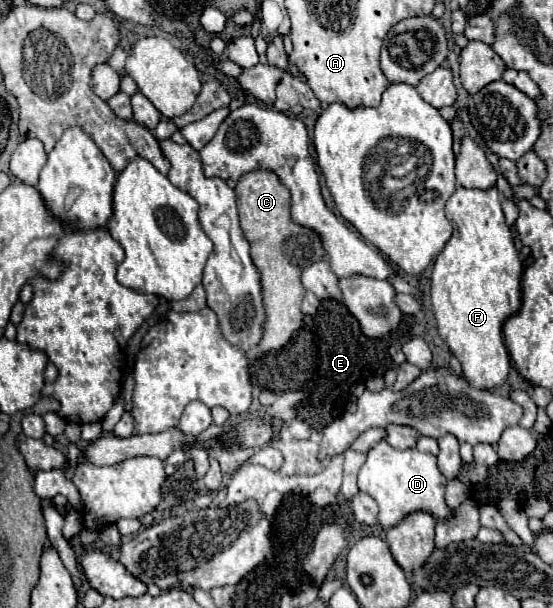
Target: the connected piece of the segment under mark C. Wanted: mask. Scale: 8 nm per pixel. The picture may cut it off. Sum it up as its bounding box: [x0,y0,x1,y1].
[234,171,324,351]

